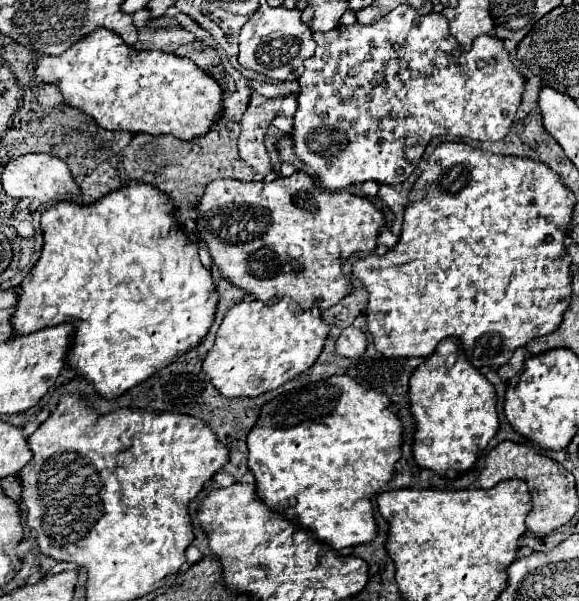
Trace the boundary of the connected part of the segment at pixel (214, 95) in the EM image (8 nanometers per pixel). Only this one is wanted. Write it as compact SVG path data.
M97 28L59 56L41 56L35 72L39 80L59 86L69 106L93 116L107 130L173 134L193 140L207 134L223 112L223 88L193 60L129 48L107 28Z

